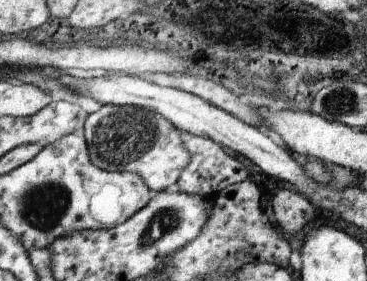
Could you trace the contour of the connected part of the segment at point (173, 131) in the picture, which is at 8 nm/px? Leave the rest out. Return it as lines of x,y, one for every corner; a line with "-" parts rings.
103,104
97,112
88,116
83,133
87,138
90,157
100,169
138,173
155,194
176,188
180,175
192,161
192,153
183,141
185,133
152,109

